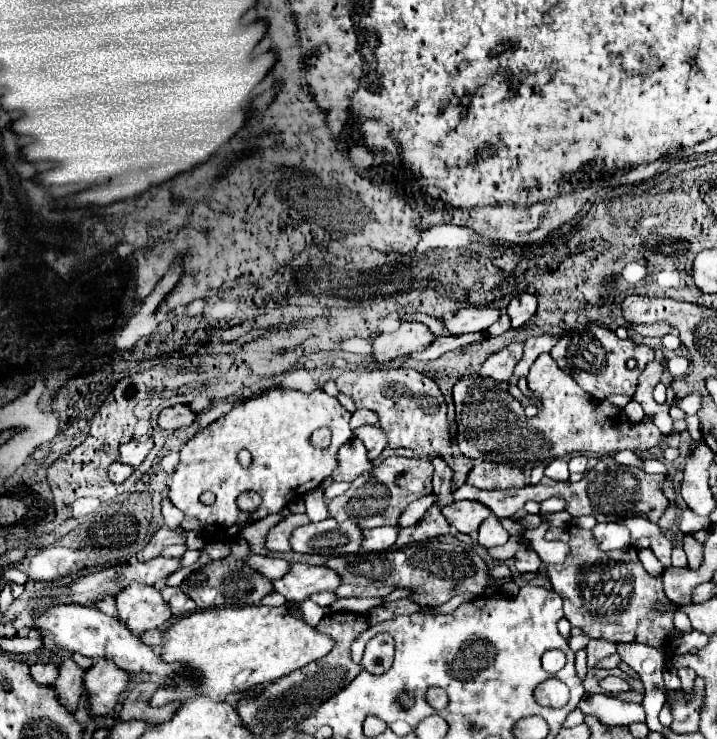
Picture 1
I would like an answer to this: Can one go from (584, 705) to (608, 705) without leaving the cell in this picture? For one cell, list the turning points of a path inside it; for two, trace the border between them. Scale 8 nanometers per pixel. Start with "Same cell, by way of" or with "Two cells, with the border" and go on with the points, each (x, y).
Same cell, by way of (595, 706)

